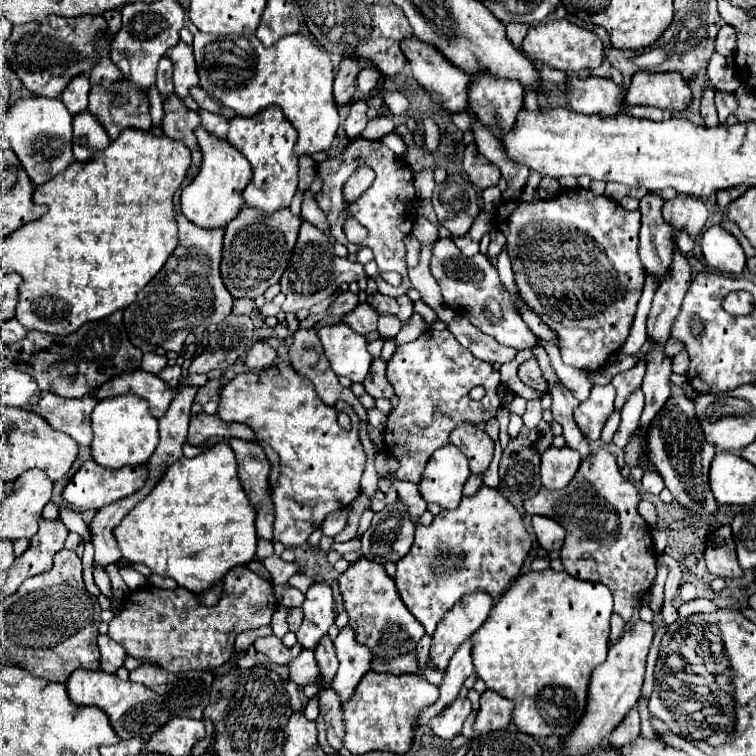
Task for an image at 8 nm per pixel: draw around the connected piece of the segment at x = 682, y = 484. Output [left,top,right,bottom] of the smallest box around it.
[645,395,719,517]

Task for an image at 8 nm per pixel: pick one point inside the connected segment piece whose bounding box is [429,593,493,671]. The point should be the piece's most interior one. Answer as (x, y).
(471, 613)

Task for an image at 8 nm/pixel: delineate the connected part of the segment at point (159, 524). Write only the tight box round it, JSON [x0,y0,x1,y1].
[113,443,257,593]

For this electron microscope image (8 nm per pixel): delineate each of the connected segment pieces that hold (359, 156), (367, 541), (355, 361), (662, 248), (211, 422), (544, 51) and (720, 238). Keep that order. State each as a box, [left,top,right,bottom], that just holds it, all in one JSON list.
[[317,139,419,297],[361,499,417,561],[317,325,371,381],[639,193,675,281],[187,413,257,445],[521,21,603,73],[701,225,745,275]]

